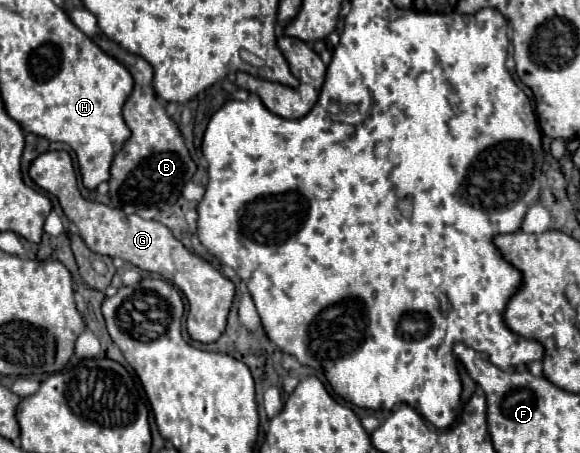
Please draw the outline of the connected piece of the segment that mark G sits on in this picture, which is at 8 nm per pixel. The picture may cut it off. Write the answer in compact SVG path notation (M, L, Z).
M65 150L45 152L37 156L29 168L29 176L37 186L59 198L65 216L77 224L81 238L93 252L107 254L111 258L119 256L131 262L133 266L147 272L157 272L163 278L167 278L171 284L175 284L189 300L187 330L193 340L215 342L223 334L235 298L235 284L229 278L225 278L219 270L215 270L207 260L189 252L171 234L167 226L163 226L157 220L145 220L137 216L137 213L125 214L123 210L109 208L101 202L85 200L77 188L77 176L73 170L71 156Z

